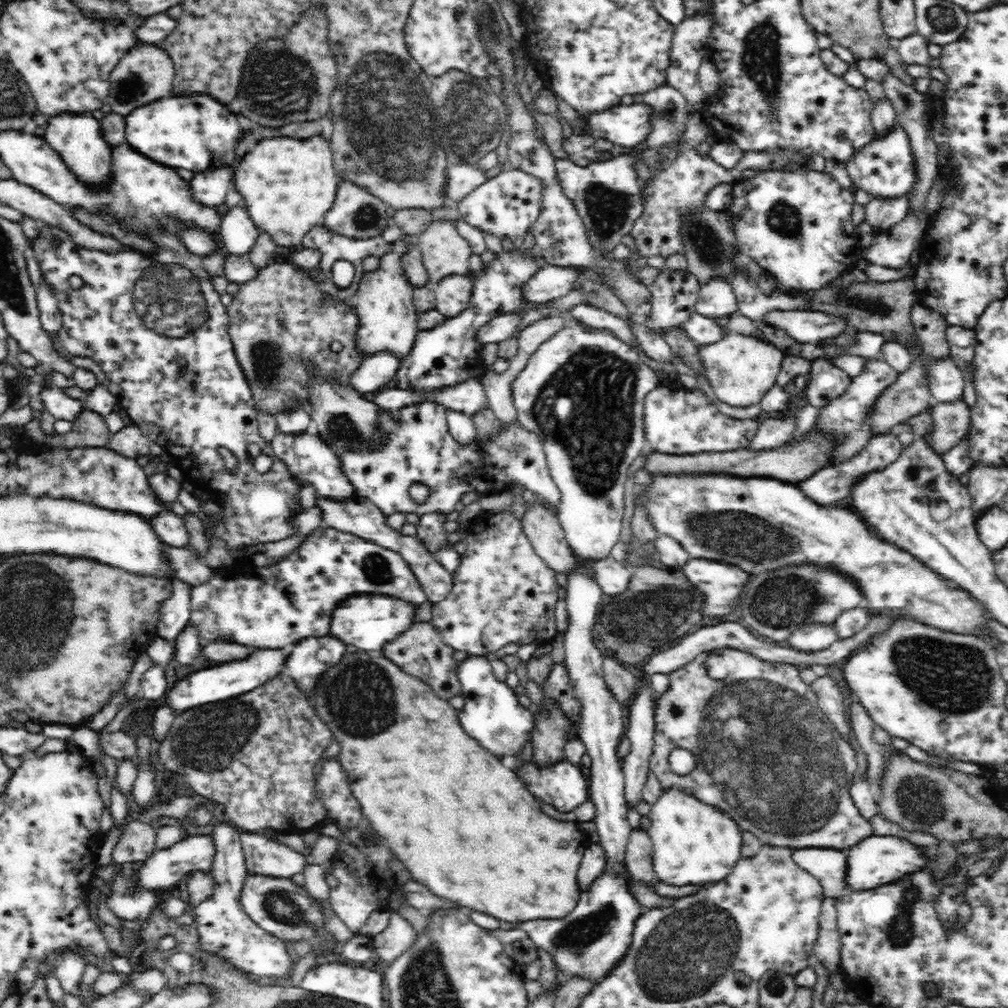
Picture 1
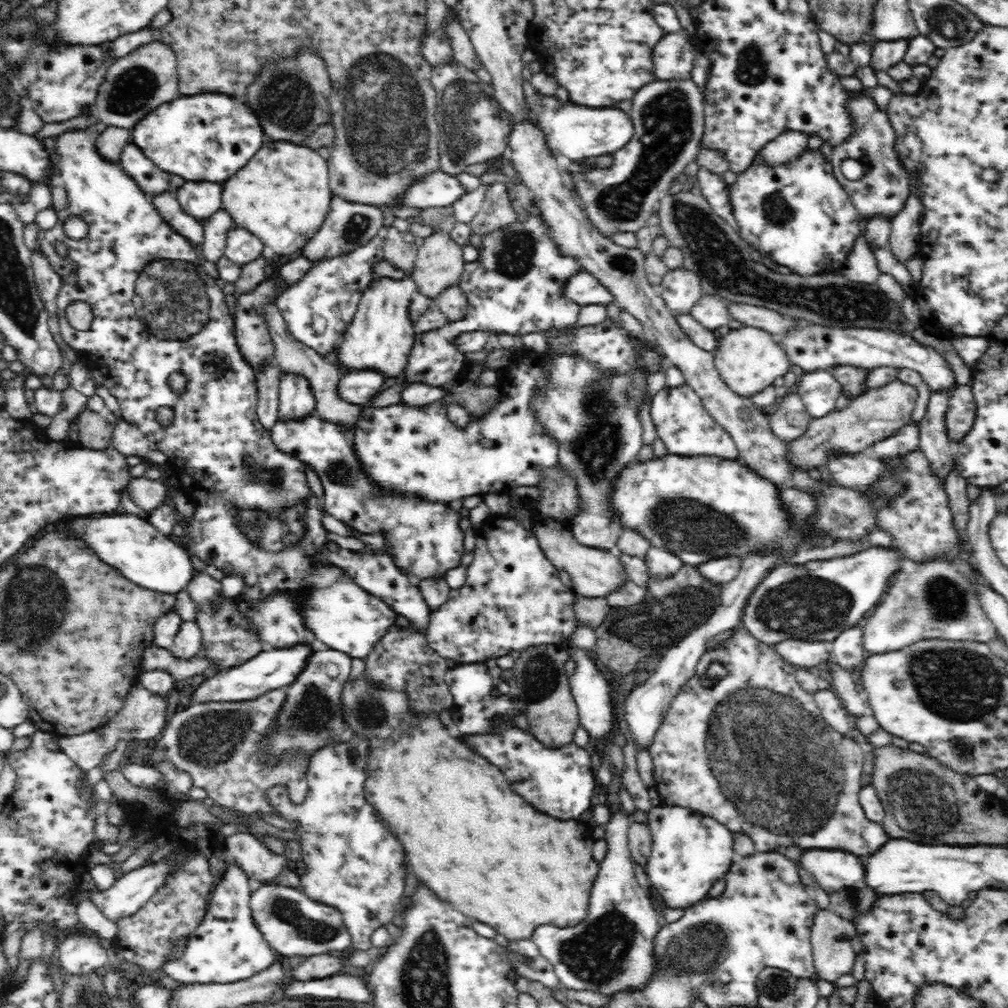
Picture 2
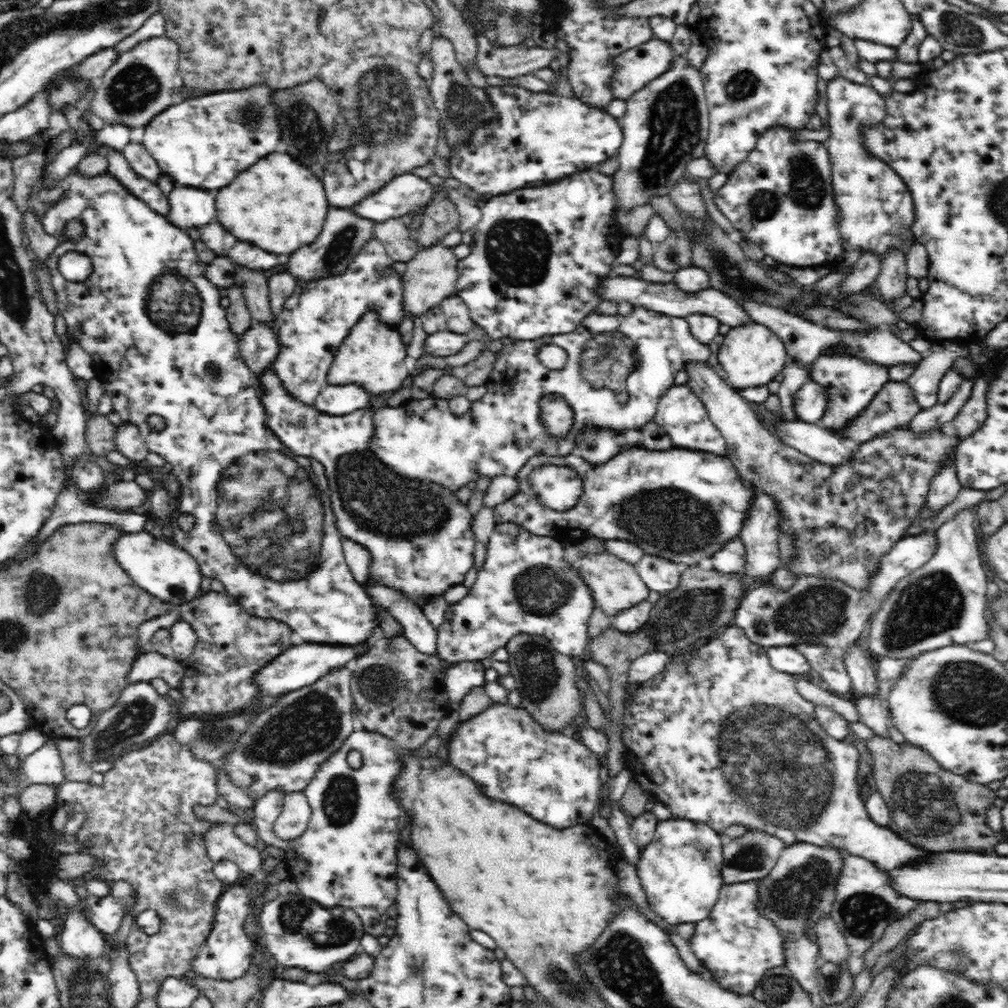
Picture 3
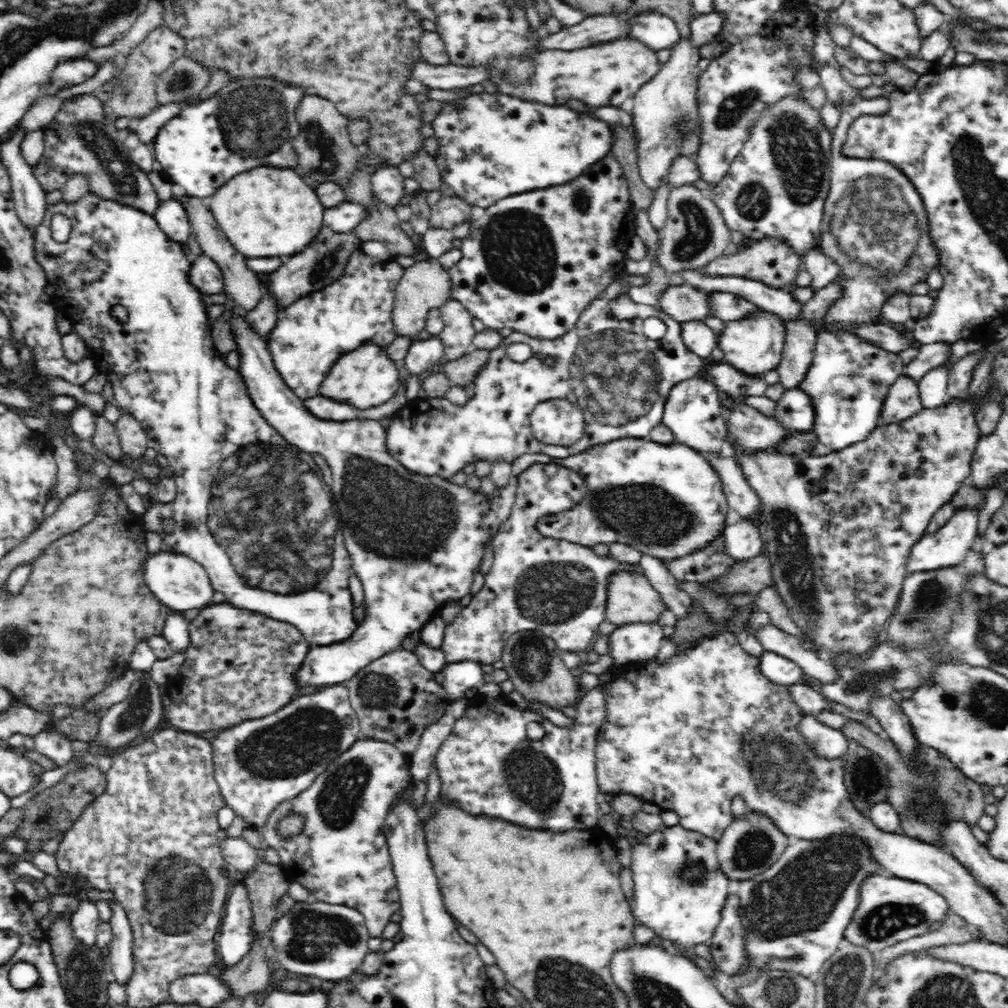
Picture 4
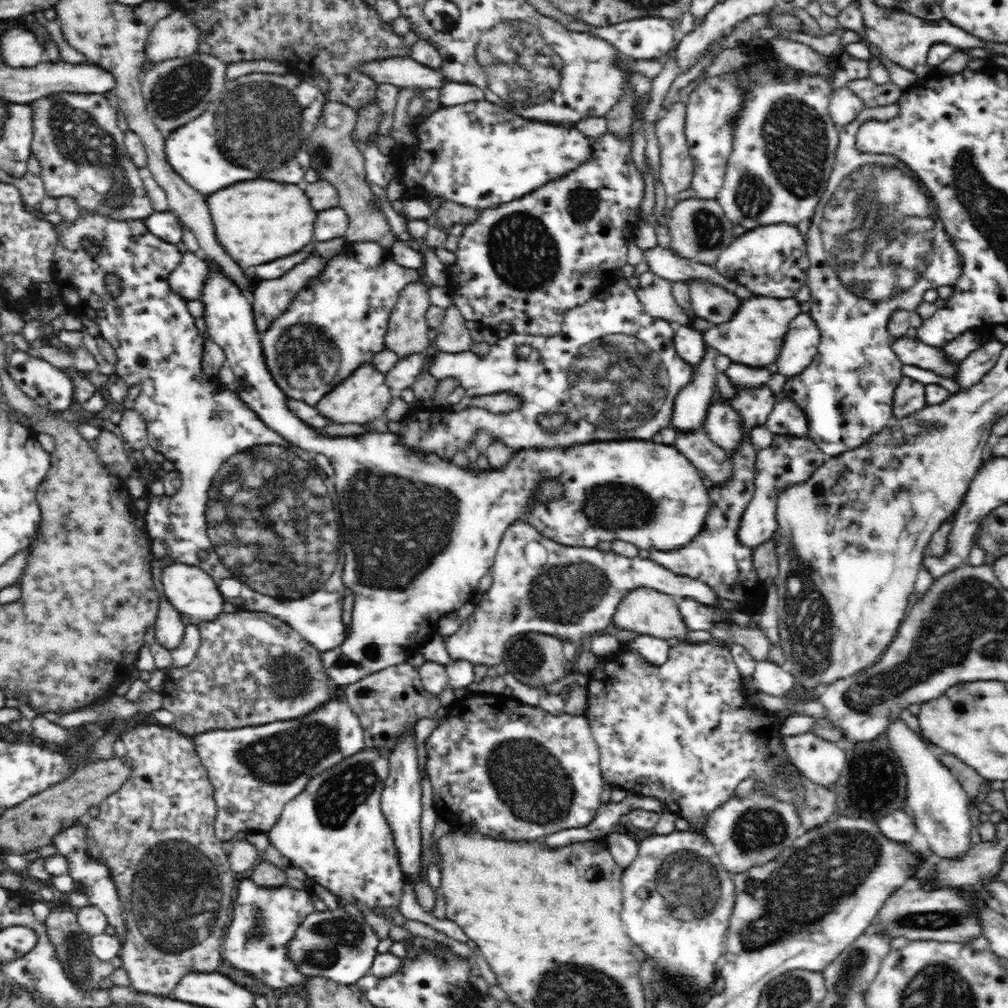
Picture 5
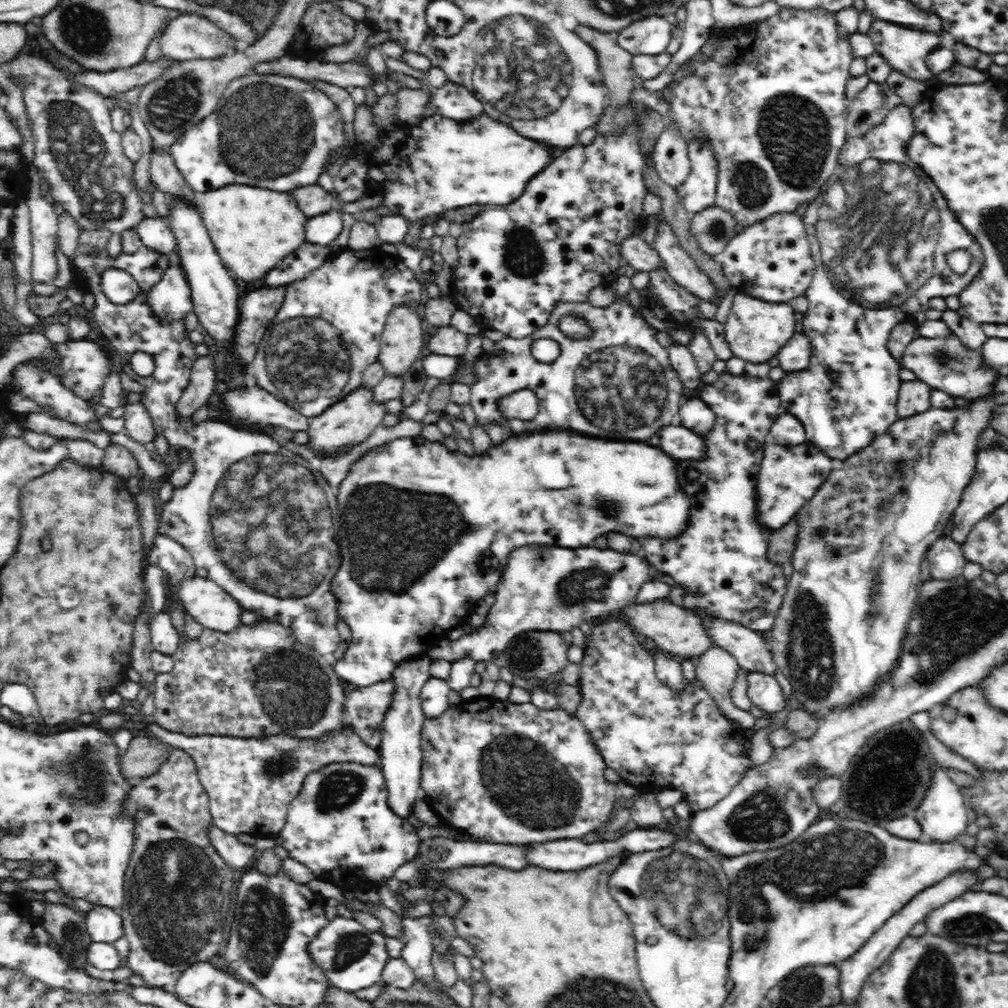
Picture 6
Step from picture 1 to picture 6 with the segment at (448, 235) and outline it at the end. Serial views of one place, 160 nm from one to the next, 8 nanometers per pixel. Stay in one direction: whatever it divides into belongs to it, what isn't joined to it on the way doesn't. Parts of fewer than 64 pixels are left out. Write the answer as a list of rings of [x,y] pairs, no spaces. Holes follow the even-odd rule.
[[[398,306],[390,312],[385,323],[385,329],[381,337],[381,350],[378,363],[382,364],[384,376],[402,376],[413,364],[418,361],[422,348],[424,348],[424,330],[422,330],[423,318],[418,318],[414,308]]]

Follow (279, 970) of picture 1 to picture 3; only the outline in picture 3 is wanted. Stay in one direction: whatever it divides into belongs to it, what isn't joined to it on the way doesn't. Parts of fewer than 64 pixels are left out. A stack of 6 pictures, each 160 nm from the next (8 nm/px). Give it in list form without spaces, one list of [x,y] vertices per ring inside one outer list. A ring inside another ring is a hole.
[[[244,884],[232,885],[228,888],[218,903],[215,904],[215,915],[210,934],[199,950],[199,955],[191,962],[191,970],[200,977],[232,980],[246,974],[253,961],[254,944],[245,933],[245,920],[249,916],[248,890]]]

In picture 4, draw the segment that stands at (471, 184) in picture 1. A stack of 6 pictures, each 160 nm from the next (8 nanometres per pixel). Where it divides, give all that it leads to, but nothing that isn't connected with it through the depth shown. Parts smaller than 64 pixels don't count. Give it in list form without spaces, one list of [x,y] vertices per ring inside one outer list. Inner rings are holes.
[[[381,165],[376,168],[374,174],[370,174],[375,200],[391,207],[400,205],[400,198],[406,194],[404,179],[396,166]],[[345,200],[341,205],[325,209],[322,224],[324,227],[330,227],[330,230],[348,234],[365,220],[367,213],[368,208],[362,204],[348,203]]]

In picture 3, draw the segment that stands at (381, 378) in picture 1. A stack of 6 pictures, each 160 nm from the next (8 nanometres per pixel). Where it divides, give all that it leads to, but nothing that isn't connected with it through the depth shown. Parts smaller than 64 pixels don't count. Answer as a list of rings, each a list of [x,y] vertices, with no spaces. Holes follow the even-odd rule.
[[[325,384],[321,393],[314,398],[319,412],[334,416],[344,416],[356,410],[370,408],[370,395],[358,385],[332,386]]]

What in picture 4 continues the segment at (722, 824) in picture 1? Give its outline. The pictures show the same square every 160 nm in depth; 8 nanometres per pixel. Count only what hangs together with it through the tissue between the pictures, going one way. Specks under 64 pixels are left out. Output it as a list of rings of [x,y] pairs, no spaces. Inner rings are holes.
[[[682,826],[664,828],[653,834],[633,840],[631,848],[631,871],[634,882],[634,896],[629,902],[634,926],[650,928],[659,940],[668,940],[672,946],[684,947],[690,951],[698,944],[707,944],[715,933],[721,919],[726,900],[733,891],[734,883],[723,873],[717,859],[717,842],[697,831],[685,830]]]

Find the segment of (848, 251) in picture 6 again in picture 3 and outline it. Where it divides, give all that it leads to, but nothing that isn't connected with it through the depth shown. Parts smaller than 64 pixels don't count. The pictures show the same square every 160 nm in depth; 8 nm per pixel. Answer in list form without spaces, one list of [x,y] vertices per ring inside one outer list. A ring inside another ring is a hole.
[[[839,75],[827,82],[826,96],[830,128],[826,147],[831,156],[834,202],[840,211],[837,226],[845,250],[876,253],[880,260],[890,249],[906,254],[917,242],[913,233],[915,208],[911,193],[902,177],[884,161],[863,152],[858,140],[860,126],[884,120],[885,97],[870,84],[854,84]],[[835,349],[831,354],[819,357],[809,370],[810,379],[818,385],[825,387],[826,409],[820,425],[834,435],[843,437],[845,428],[850,426],[854,420],[862,416],[862,412],[869,408],[869,404],[878,394],[879,390],[891,380],[889,375],[890,366],[876,364],[864,358],[856,357],[849,349]]]

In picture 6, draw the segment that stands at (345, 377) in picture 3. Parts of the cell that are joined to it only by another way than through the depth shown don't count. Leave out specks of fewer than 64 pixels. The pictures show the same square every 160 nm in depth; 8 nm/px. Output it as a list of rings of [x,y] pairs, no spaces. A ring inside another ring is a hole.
[[[356,388],[343,399],[337,400],[318,418],[308,420],[308,442],[306,445],[313,451],[314,455],[321,461],[338,457],[348,452],[347,448],[364,442],[374,429],[382,424],[385,413],[385,403],[378,403],[373,397],[371,389]]]

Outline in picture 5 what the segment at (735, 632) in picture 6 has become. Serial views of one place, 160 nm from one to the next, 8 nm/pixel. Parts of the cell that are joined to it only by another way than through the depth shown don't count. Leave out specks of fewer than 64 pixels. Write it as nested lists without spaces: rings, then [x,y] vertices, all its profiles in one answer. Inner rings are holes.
[[[694,598],[678,600],[679,607],[684,617],[684,622],[689,630],[704,630],[712,632],[715,624],[722,620],[736,620],[740,627],[749,627],[750,616],[740,610],[714,609],[712,606],[703,605]]]

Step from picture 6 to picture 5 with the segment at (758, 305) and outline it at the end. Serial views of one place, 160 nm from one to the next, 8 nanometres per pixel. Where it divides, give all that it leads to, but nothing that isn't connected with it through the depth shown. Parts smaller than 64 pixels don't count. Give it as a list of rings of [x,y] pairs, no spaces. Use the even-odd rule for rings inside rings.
[[[752,295],[740,300],[740,307],[729,322],[716,323],[713,328],[696,331],[700,331],[708,347],[730,358],[733,363],[766,367],[778,359],[790,322],[806,308],[798,303],[796,297],[774,298]]]

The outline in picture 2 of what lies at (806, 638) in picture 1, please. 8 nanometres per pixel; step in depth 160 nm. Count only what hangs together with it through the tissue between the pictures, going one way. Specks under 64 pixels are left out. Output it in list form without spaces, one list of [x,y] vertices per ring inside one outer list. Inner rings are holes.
[[[788,639],[774,645],[774,650],[784,661],[798,668],[816,667],[826,658],[831,658],[830,645],[825,642],[806,642],[802,640]]]

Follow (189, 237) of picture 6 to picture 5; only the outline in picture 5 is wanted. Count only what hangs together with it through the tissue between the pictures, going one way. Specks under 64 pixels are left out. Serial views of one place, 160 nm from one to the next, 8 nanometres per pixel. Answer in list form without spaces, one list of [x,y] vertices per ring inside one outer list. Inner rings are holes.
[[[200,255],[209,272],[198,298],[204,304],[202,318],[206,333],[222,348],[225,364],[234,373],[234,390],[238,391],[238,397],[254,410],[265,426],[282,435],[290,445],[325,454],[335,470],[338,508],[341,520],[344,520],[340,527],[340,548],[344,548],[346,554],[342,582],[354,594],[350,634],[340,646],[321,653],[323,668],[327,669],[329,680],[338,690],[386,667],[406,663],[427,639],[437,634],[438,622],[444,615],[456,613],[462,605],[472,602],[480,579],[494,566],[496,551],[506,529],[515,520],[528,520],[542,536],[566,546],[594,548],[602,540],[610,542],[617,538],[650,552],[680,549],[704,528],[710,501],[702,472],[674,445],[620,440],[573,445],[572,448],[522,449],[516,450],[510,462],[500,470],[491,466],[470,470],[437,454],[425,454],[403,446],[399,435],[388,430],[384,434],[364,433],[360,440],[352,436],[322,438],[313,427],[293,414],[290,399],[266,369],[261,332],[257,330],[253,307],[248,302],[249,293],[213,266],[207,257]],[[544,479],[560,479],[565,492],[561,494],[562,498],[554,498],[548,504],[531,505],[532,492]]]

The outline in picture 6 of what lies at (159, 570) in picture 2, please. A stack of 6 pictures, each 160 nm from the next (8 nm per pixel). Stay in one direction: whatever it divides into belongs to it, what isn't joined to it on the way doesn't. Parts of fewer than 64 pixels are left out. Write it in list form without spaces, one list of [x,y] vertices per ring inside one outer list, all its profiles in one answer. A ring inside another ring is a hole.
[[[197,574],[183,579],[183,582],[176,587],[176,596],[183,602],[183,608],[187,610],[187,613],[204,628],[229,632],[244,625],[241,617],[244,608],[217,582],[210,579],[202,578]]]

